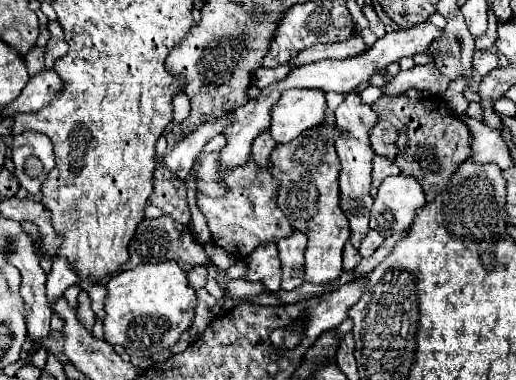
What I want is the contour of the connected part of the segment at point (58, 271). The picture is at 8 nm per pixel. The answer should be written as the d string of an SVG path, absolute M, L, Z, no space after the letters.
M57 259L53 261L53 271L47 277L47 299L49 299L49 307L53 311L55 301L65 293L67 287L77 283L77 275L73 273L73 269L67 265L65 259Z

